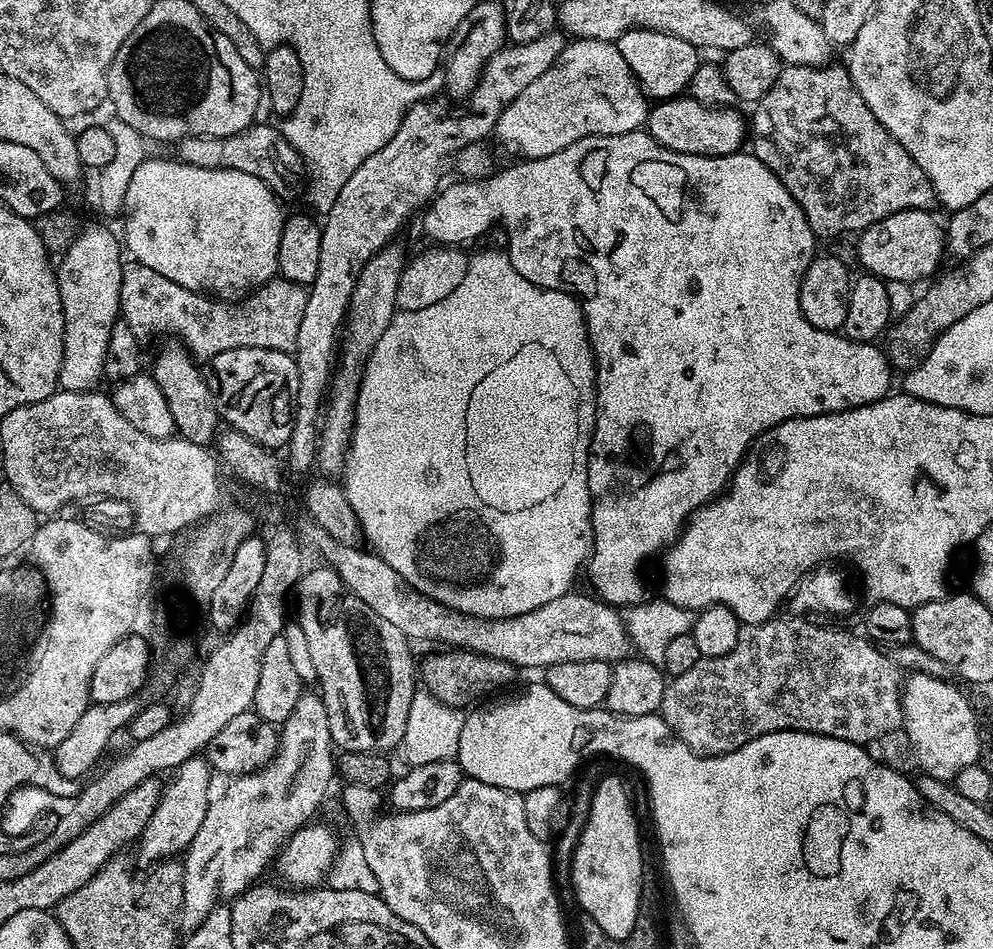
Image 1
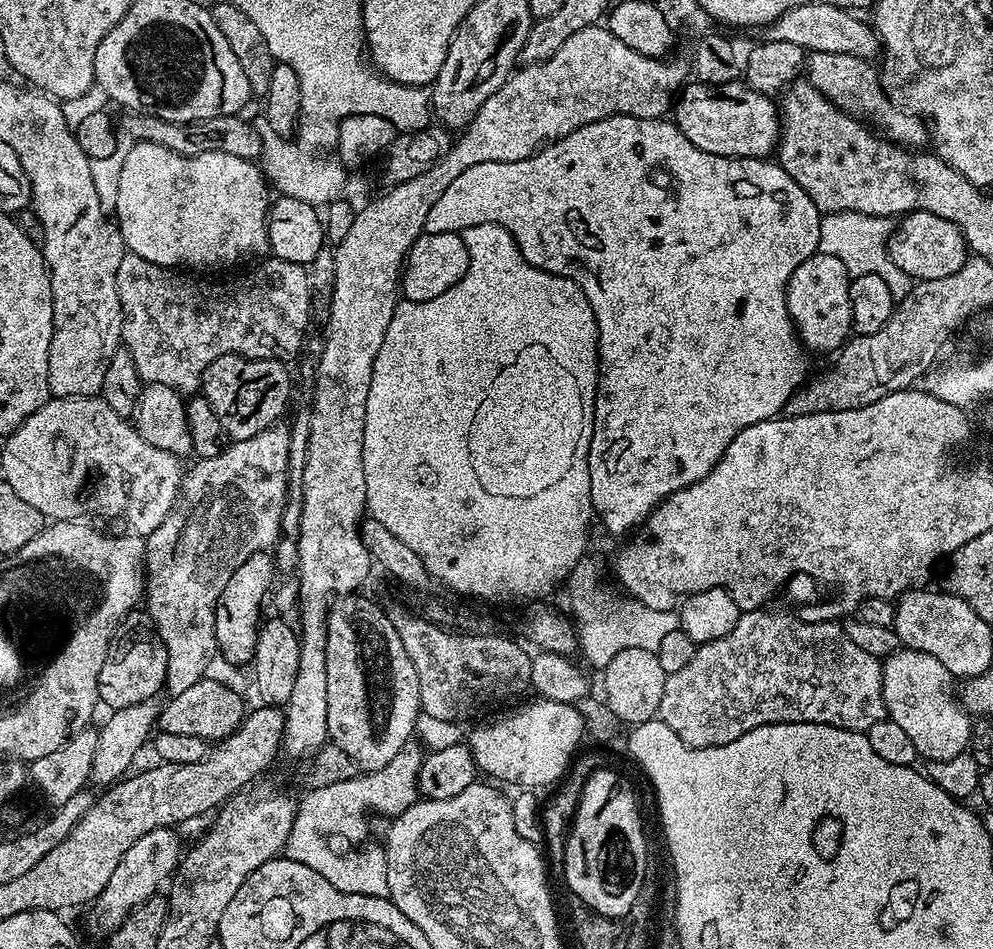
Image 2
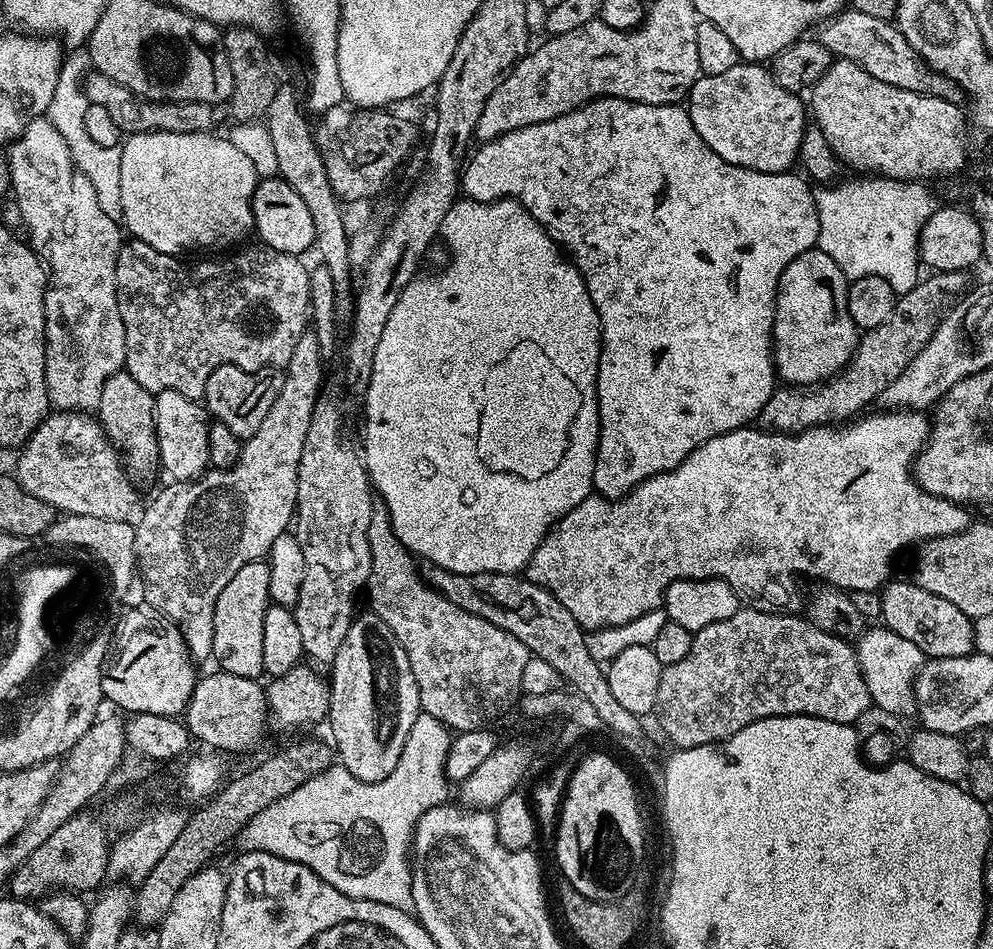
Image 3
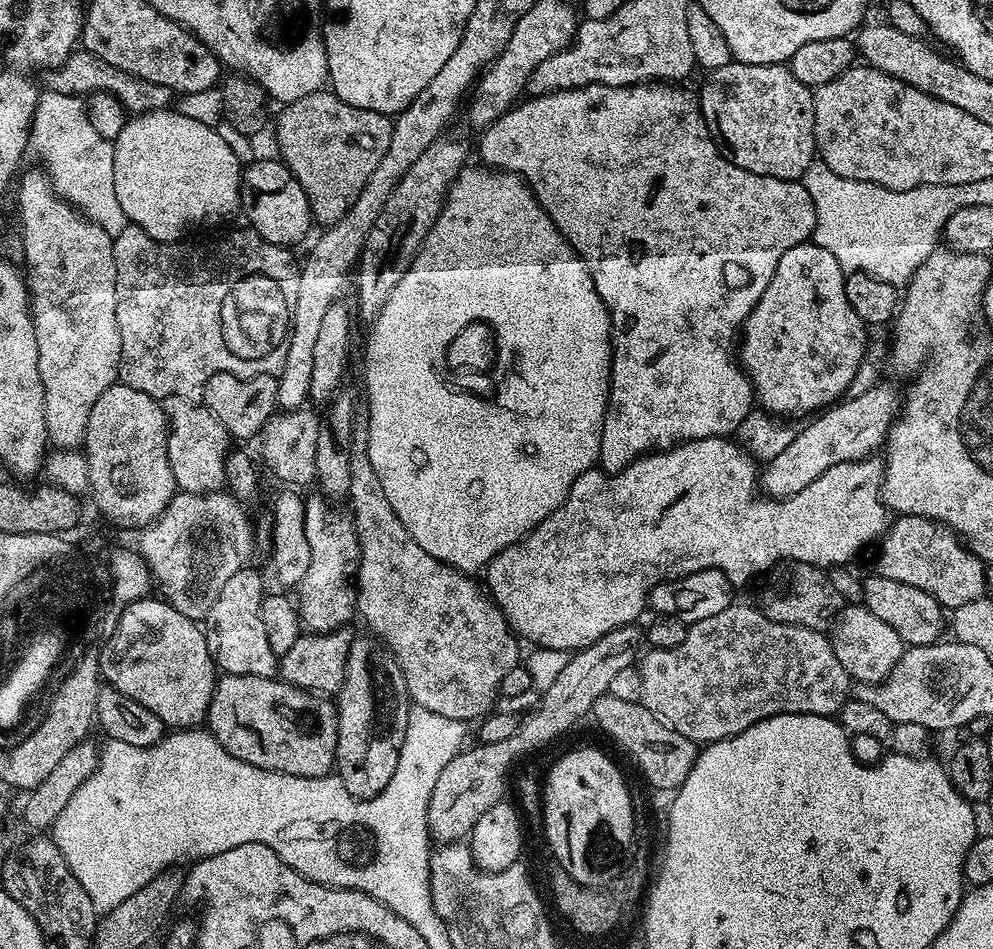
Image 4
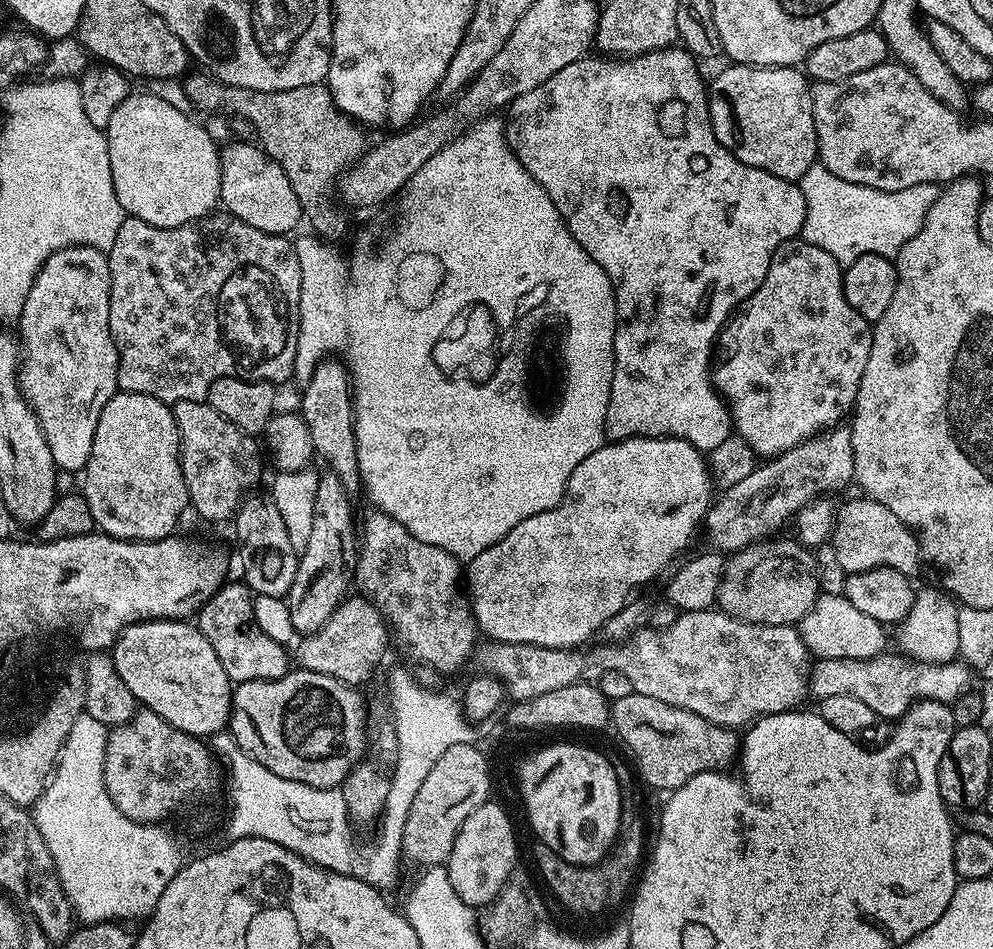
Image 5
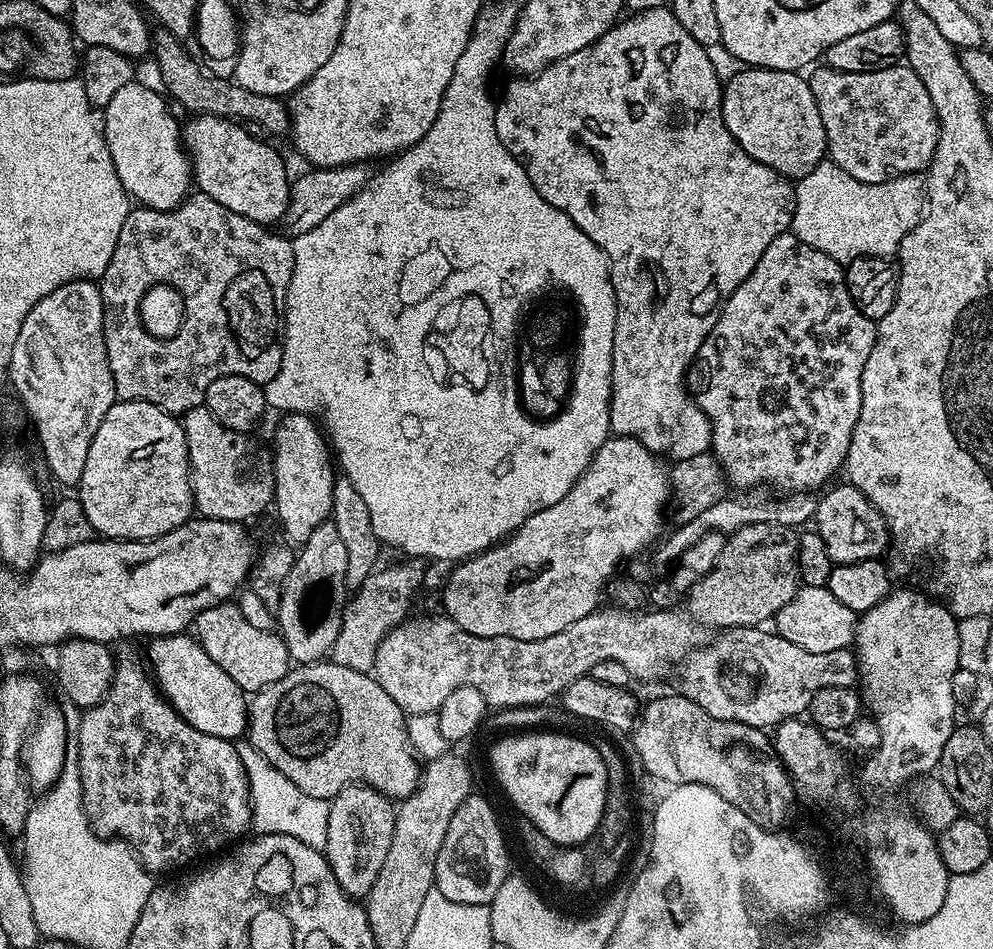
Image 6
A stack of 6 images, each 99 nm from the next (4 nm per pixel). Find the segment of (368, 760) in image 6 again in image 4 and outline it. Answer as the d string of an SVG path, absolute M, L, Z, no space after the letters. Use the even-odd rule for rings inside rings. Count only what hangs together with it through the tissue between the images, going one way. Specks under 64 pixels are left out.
M221 675L208 707L206 727L227 752L250 766L302 778L329 775L338 746L337 705L327 695L295 688L270 676Z

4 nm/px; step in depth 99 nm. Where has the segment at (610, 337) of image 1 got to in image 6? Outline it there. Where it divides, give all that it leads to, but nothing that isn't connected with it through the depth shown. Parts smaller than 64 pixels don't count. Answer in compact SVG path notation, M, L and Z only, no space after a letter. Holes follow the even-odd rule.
M671 7L646 8L632 14L632 17L621 19L602 38L590 42L578 54L570 54L566 58L556 60L531 76L512 78L503 100L497 103L494 126L498 130L498 138L502 138L502 146L510 150L516 160L519 171L526 177L527 183L550 206L562 210L576 223L578 230L590 238L606 254L608 269L612 275L612 285L618 306L618 318L614 326L614 362L612 363L612 399L608 405L608 427L615 435L629 436L642 446L656 453L657 457L669 461L694 458L694 454L709 451L712 446L712 427L706 414L690 398L686 387L688 367L698 354L702 342L710 334L714 322L718 322L724 303L750 278L750 270L758 266L758 258L766 251L766 246L774 242L792 227L792 198L794 188L785 177L778 175L770 166L750 158L742 146L726 130L726 122L720 113L722 99L722 76L716 73L712 65L709 49L704 48L689 32L683 28L682 22L674 18Z

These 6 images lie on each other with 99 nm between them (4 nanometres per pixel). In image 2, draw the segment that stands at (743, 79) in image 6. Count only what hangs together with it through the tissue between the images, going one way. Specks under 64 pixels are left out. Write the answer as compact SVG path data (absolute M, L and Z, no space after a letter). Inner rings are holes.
M743 82L685 83L674 104L674 122L682 134L686 134L686 138L698 146L698 150L719 156L768 158L777 151L780 142L777 101L771 95L754 90Z

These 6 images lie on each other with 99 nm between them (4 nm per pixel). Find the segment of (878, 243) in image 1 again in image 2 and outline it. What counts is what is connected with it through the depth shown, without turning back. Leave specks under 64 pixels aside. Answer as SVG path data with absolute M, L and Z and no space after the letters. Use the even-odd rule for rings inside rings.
M909 212L893 227L888 237L888 253L900 270L912 277L913 281L946 278L962 266L970 255L970 249L964 241L964 232L960 225L938 218L938 214L929 212Z

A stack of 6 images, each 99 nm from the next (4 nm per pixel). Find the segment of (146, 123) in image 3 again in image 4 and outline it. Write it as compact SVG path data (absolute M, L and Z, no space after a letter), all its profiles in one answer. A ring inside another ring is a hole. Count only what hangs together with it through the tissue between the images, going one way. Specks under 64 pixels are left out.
M74 50L68 55L64 64L49 71L43 80L43 87L47 91L58 94L70 94L81 98L88 97L91 92L114 94L114 98L122 102L125 112L129 114L162 111L172 104L171 100L174 100L174 93L166 86L146 82L146 78L138 78L134 74L126 74L126 70L118 70L118 66L110 66L110 62L102 62L102 58L83 50Z

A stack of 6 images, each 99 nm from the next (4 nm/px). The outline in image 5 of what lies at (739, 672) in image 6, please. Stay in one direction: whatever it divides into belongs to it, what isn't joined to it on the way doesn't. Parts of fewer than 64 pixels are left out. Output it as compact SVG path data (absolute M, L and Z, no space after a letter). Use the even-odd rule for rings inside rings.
M881 654L873 660L820 660L817 668L815 665L810 672L811 695L823 698L830 694L846 694L849 698L859 698L866 702L866 706L870 706L870 710L874 710L876 717L884 719L885 716L886 719L895 721L913 704L919 704L922 700L937 700L939 704L955 705L955 700L972 688L973 669L963 662L905 662L899 655L888 655Z

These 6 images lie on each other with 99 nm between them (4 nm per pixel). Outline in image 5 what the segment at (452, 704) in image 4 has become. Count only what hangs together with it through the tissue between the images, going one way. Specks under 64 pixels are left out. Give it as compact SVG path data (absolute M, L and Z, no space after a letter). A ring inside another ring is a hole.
M368 508L358 528L357 589L383 614L395 643L397 640L410 659L444 674L456 671L475 651L478 637L472 607L462 587L461 561L414 538L384 511Z

